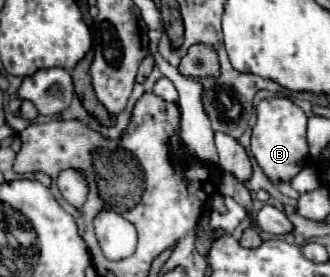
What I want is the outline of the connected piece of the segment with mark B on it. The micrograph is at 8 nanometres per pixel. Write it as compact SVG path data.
M265 98L257 106L257 122L251 134L251 154L271 182L289 182L309 162L309 148L305 140L307 116L289 98Z

